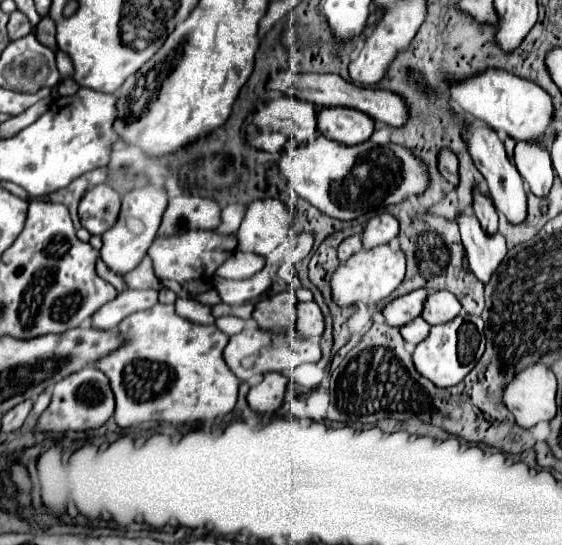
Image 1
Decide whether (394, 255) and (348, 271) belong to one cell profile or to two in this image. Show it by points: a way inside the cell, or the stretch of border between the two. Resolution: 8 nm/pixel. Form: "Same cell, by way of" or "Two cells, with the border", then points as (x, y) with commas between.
Same cell, by way of (374, 269)

